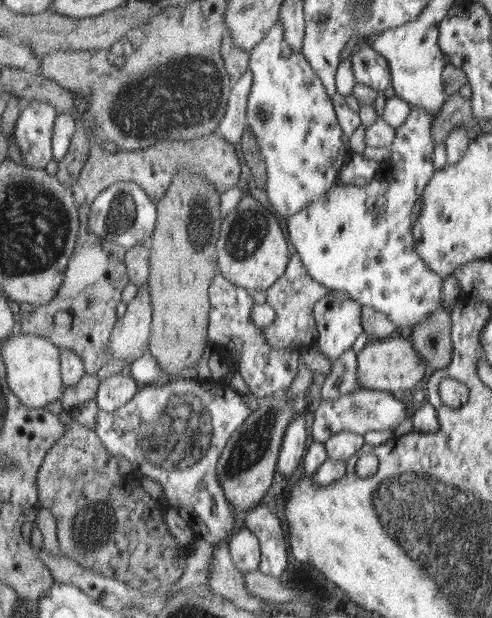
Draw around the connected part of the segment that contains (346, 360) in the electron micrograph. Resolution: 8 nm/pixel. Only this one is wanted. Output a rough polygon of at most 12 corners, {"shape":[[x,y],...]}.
{"shape":[[356,352],[332,361],[321,390],[335,400],[359,388]]}

